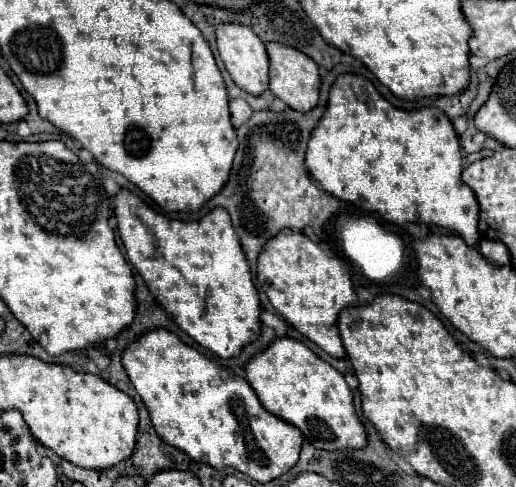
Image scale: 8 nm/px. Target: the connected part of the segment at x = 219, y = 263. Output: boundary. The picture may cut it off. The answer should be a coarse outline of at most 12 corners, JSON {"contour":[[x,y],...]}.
{"contour":[[121,189],[127,259],[223,359],[259,339],[259,293],[223,207],[187,223]]}

